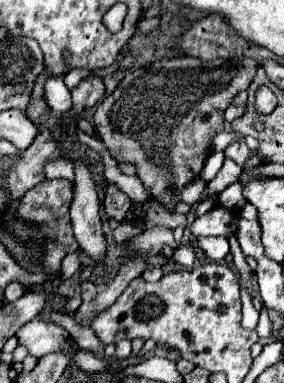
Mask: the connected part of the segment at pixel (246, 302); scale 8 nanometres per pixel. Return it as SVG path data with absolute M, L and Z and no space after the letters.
M241 284L241 300L243 300L243 328L257 328L259 322L259 312L253 308L253 300L245 286Z

